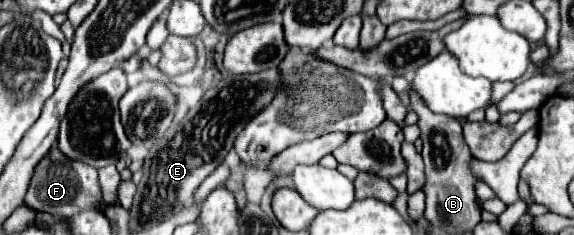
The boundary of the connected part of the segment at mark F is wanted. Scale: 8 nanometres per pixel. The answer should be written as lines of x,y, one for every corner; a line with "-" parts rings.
51,147
49,153
51,155
45,155
45,159
41,159
41,163
37,163
33,171
33,177
31,177
27,195
25,195
25,205
39,213
51,213
55,217
71,217
85,207
99,205
99,209
103,209
97,169
89,167
87,163
61,155
57,147

